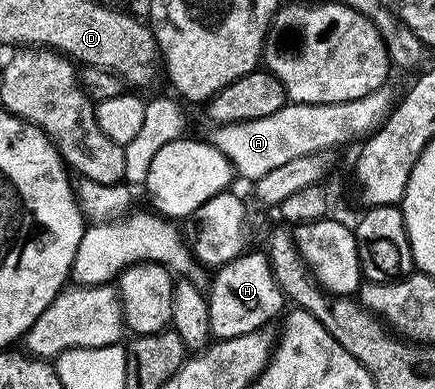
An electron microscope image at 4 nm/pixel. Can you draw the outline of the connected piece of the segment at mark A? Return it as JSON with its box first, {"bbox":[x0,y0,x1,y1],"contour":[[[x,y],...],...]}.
{"bbox":[210,89,390,181],"contour":[[[381,89],[345,103],[288,101],[282,109],[278,109],[278,113],[270,113],[270,117],[258,117],[258,121],[219,124],[215,128],[216,132],[210,135],[210,142],[225,154],[240,179],[255,181],[295,158],[315,151],[336,149],[339,143],[348,143],[351,139],[360,141],[372,135],[390,114],[386,92]]]}

